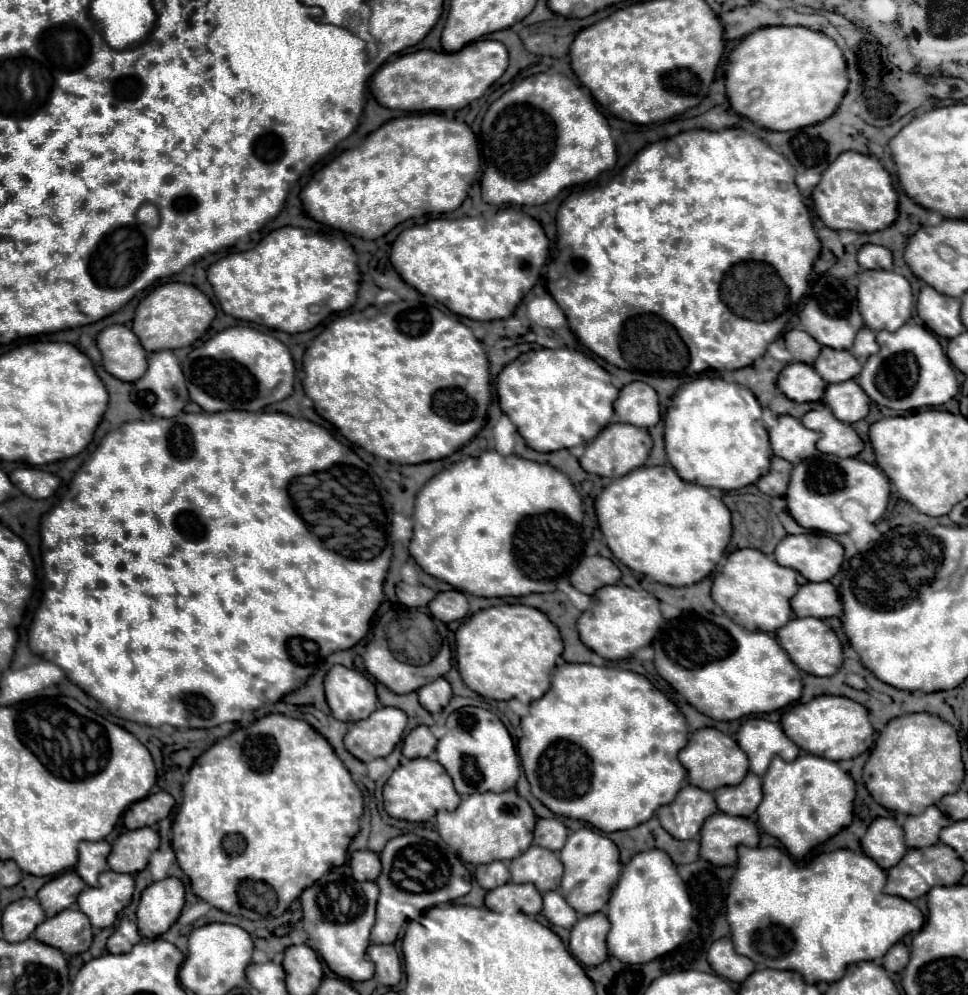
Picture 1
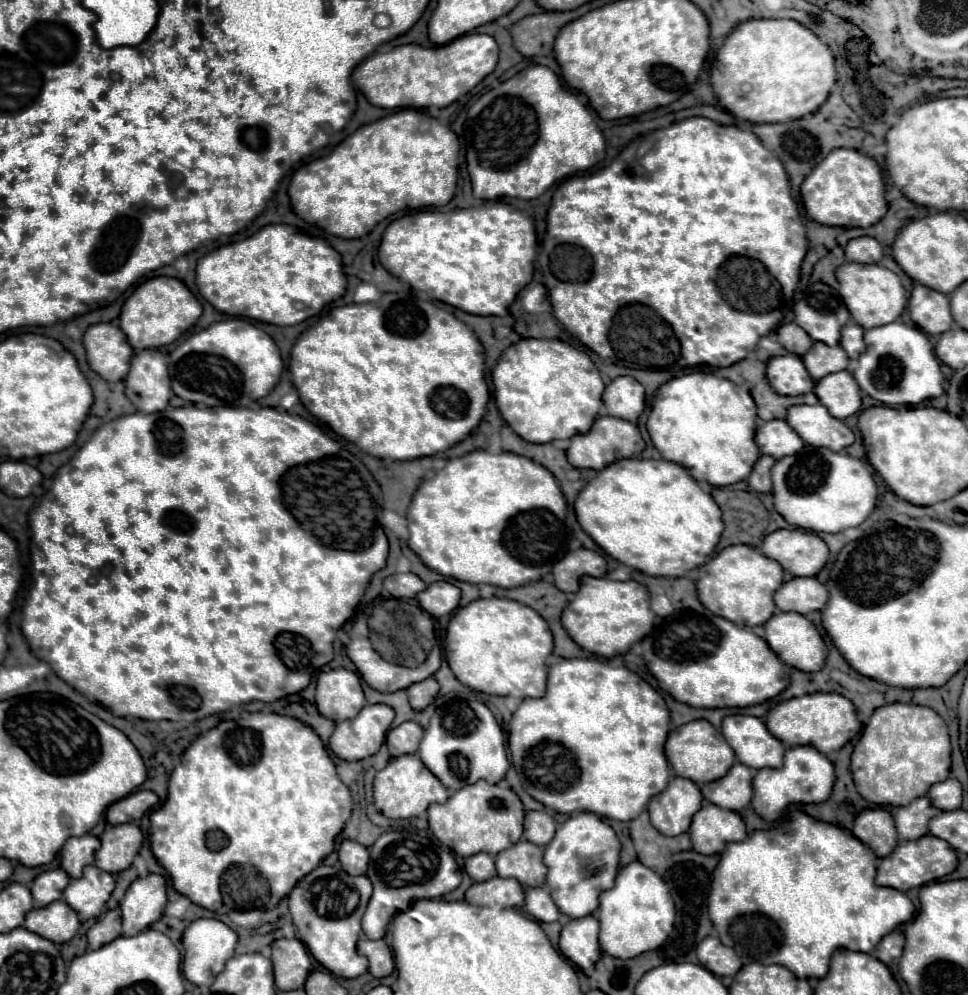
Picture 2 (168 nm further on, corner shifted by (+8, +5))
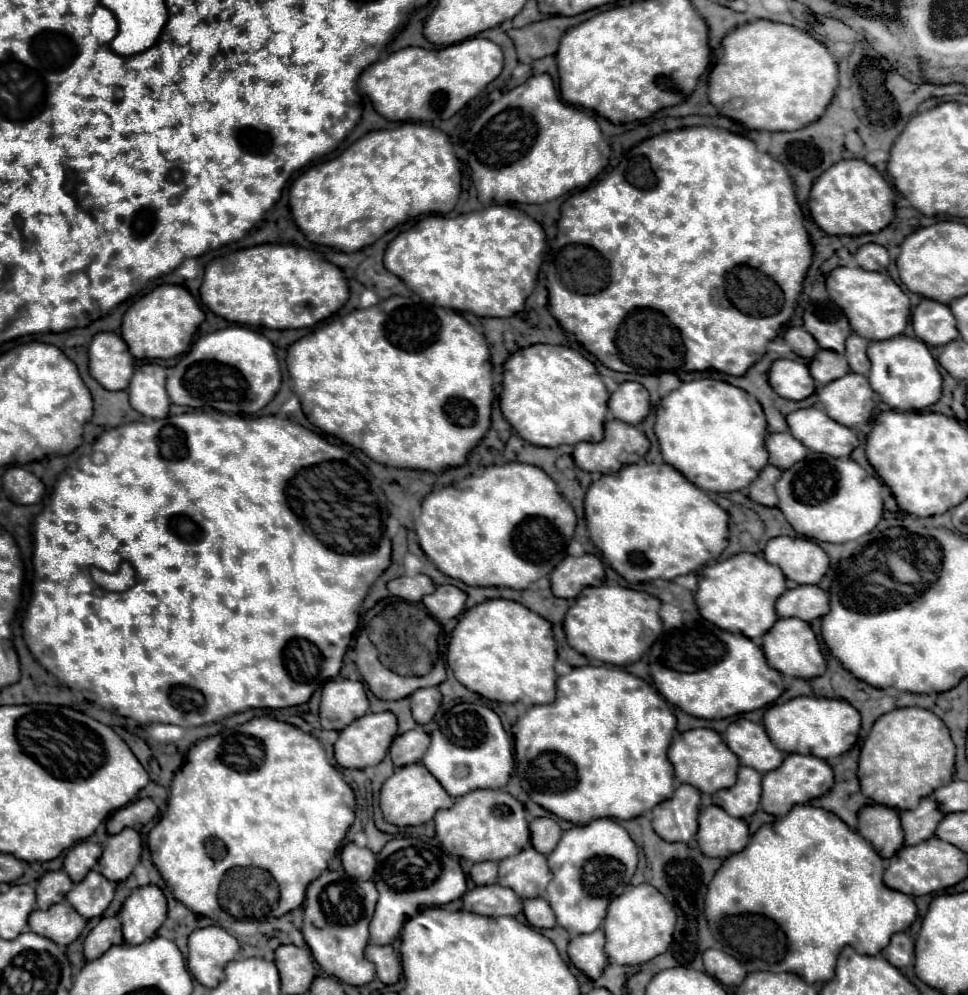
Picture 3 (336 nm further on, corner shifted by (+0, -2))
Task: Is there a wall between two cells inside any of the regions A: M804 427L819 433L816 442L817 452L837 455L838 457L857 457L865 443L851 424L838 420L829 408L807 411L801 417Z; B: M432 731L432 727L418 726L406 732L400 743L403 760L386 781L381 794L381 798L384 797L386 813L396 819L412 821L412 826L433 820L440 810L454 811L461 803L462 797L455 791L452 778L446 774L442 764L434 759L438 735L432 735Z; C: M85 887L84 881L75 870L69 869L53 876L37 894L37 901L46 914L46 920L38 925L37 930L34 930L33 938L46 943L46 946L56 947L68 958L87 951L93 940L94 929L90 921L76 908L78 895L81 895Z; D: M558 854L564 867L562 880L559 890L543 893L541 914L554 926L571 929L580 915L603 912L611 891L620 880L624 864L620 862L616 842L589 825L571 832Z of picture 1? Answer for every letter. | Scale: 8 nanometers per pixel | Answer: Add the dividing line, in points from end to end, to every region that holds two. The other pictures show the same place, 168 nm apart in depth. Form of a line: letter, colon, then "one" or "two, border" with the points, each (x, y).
A: one
B: two, border (433, 758), (417, 757), (403, 759)
C: two, border (75, 906), (69, 906), (46, 918)
D: two, border (559, 890), (558, 892), (561, 896), (579, 915)

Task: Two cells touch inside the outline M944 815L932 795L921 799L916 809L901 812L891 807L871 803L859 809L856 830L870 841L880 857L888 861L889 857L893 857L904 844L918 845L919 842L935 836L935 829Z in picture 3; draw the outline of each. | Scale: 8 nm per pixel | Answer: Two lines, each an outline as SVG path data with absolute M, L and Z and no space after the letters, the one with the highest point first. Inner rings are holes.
M932 795L921 799L916 809L899 812L905 844L918 845L919 842L935 836L935 829L944 815Z
M871 803L859 809L856 830L885 861L905 844L899 810L884 805Z

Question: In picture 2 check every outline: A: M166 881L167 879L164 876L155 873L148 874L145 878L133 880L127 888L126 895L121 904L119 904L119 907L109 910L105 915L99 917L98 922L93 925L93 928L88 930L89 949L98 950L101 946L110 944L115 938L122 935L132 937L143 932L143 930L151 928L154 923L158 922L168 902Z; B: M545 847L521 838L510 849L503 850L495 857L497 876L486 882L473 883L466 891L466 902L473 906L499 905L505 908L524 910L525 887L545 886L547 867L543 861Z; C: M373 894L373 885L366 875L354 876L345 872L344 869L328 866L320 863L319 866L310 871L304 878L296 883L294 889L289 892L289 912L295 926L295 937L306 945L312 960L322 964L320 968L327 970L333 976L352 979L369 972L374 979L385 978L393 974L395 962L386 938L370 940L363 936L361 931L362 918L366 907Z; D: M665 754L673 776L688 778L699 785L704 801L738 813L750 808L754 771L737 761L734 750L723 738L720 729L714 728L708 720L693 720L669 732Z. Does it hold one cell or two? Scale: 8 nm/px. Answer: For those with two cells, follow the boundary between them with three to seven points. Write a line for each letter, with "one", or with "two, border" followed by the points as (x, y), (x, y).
A: two, border (118, 908), (121, 921), (123, 934)
B: two, border (497, 874), (499, 877), (515, 877), (524, 887)
C: two, border (362, 934), (356, 942), (356, 951), (368, 962), (367, 971)
D: two, border (737, 761), (724, 777), (713, 779), (700, 786)

